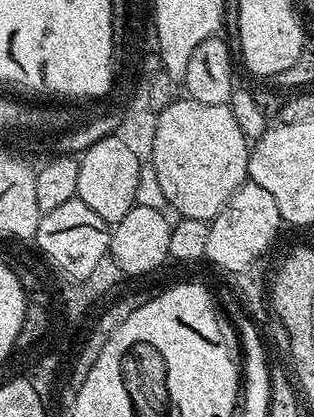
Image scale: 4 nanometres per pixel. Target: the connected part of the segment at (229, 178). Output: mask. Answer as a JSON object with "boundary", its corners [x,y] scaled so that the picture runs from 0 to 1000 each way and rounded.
{"boundary":[[[589,230],[519,259],[500,273],[481,384],[494,393],[494,422],[506,422],[529,487],[554,494],[573,520],[666,532],[790,429],[796,357],[796,333],[761,317],[761,297],[748,297],[748,278],[736,278],[726,252],[634,249]]]}

